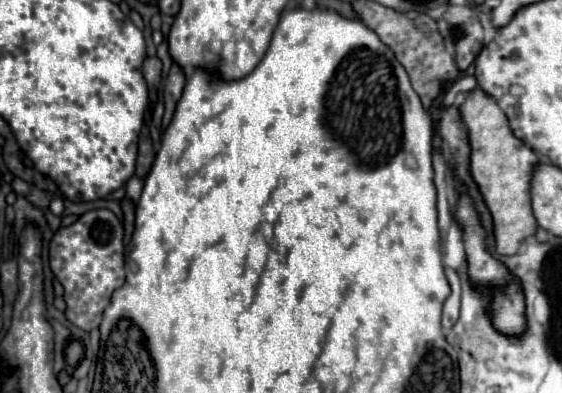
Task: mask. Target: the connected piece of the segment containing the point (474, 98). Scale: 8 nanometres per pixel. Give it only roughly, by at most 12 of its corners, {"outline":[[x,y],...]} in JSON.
{"outline":[[476,87],[460,105],[472,177],[514,255],[538,229],[530,181],[538,155]]}

